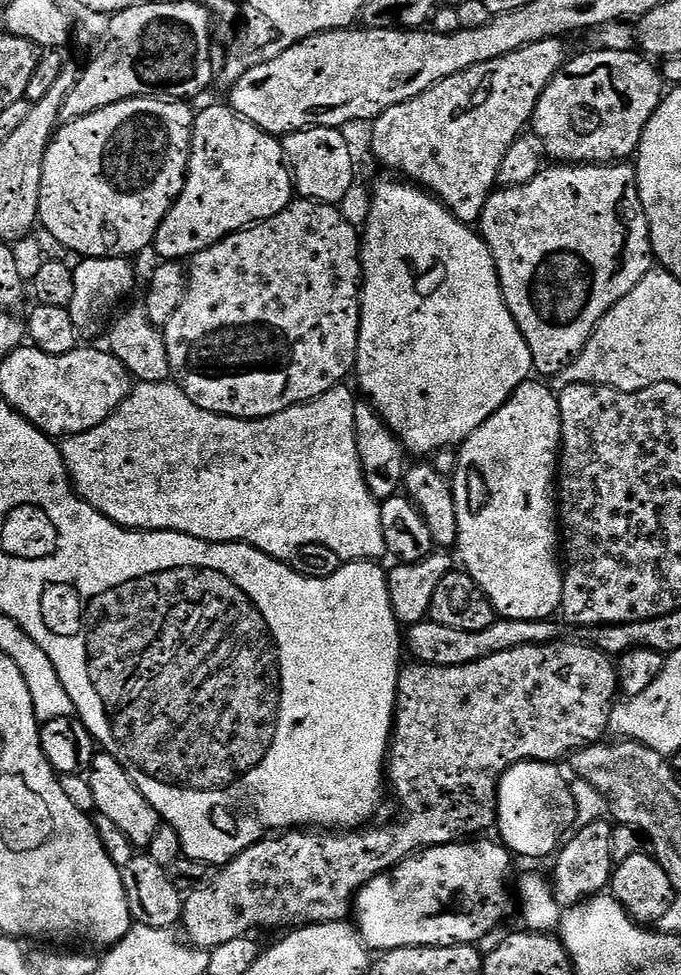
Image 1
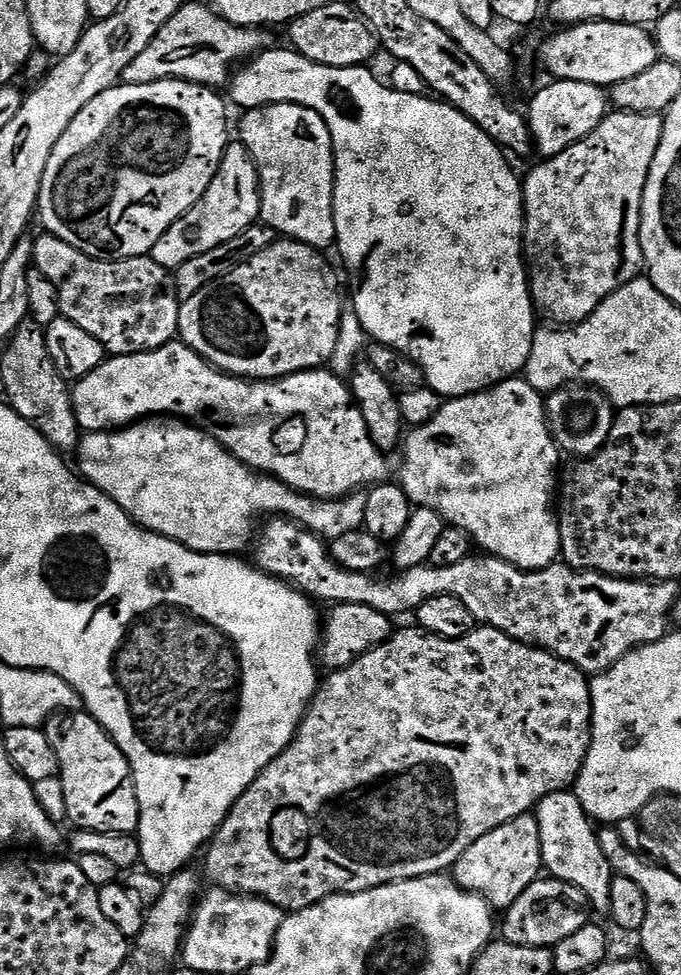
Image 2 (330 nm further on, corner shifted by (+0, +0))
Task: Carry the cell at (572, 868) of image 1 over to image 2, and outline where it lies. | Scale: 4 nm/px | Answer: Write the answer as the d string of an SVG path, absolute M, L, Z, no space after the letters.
M541 878L536 880L503 913L503 939L514 942L518 946L538 946L539 948L555 948L562 938L570 938L582 926L590 923L594 909L588 903L586 894L578 890L578 886L570 886L570 882Z

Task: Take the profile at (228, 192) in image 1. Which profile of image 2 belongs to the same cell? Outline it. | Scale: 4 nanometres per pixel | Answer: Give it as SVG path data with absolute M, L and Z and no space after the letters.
M232 142L222 154L218 174L214 174L214 182L210 182L206 194L154 242L150 255L158 266L174 270L182 266L182 262L190 262L190 258L206 254L206 250L214 250L214 246L222 246L222 242L230 242L230 238L238 238L242 230L259 220L260 175L246 146Z

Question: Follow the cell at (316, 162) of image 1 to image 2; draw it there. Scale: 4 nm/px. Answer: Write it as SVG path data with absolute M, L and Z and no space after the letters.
M269 104L266 108L249 108L243 113L240 120L239 143L246 146L246 150L251 154L252 160L256 164L256 169L260 175L260 220L267 227L272 228L281 237L289 240L297 240L311 248L321 250L331 249L336 243L336 227L334 226L334 182L336 181L336 163L334 162L334 150L332 149L332 135L326 126L326 122L314 110L306 106L297 104Z

